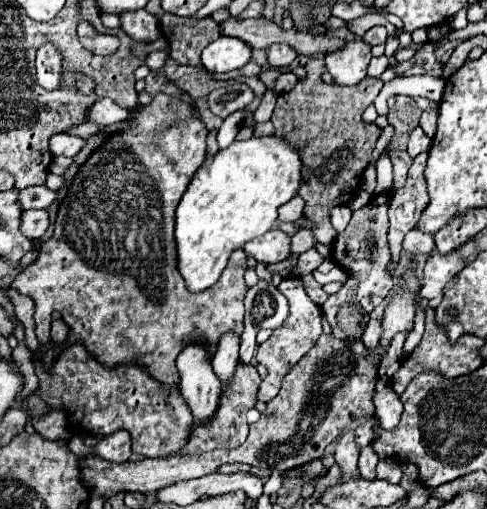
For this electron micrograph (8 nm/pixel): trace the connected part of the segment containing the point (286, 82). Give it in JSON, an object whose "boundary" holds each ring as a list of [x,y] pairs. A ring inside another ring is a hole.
{"boundary":[[[286,72],[286,74],[280,74],[272,90],[274,90],[276,94],[280,94],[280,92],[288,92],[288,90],[290,90],[290,88],[292,88],[292,86],[296,84],[296,80],[298,80],[296,76],[294,76],[294,80],[292,80],[292,76],[294,76],[292,72]]]}

